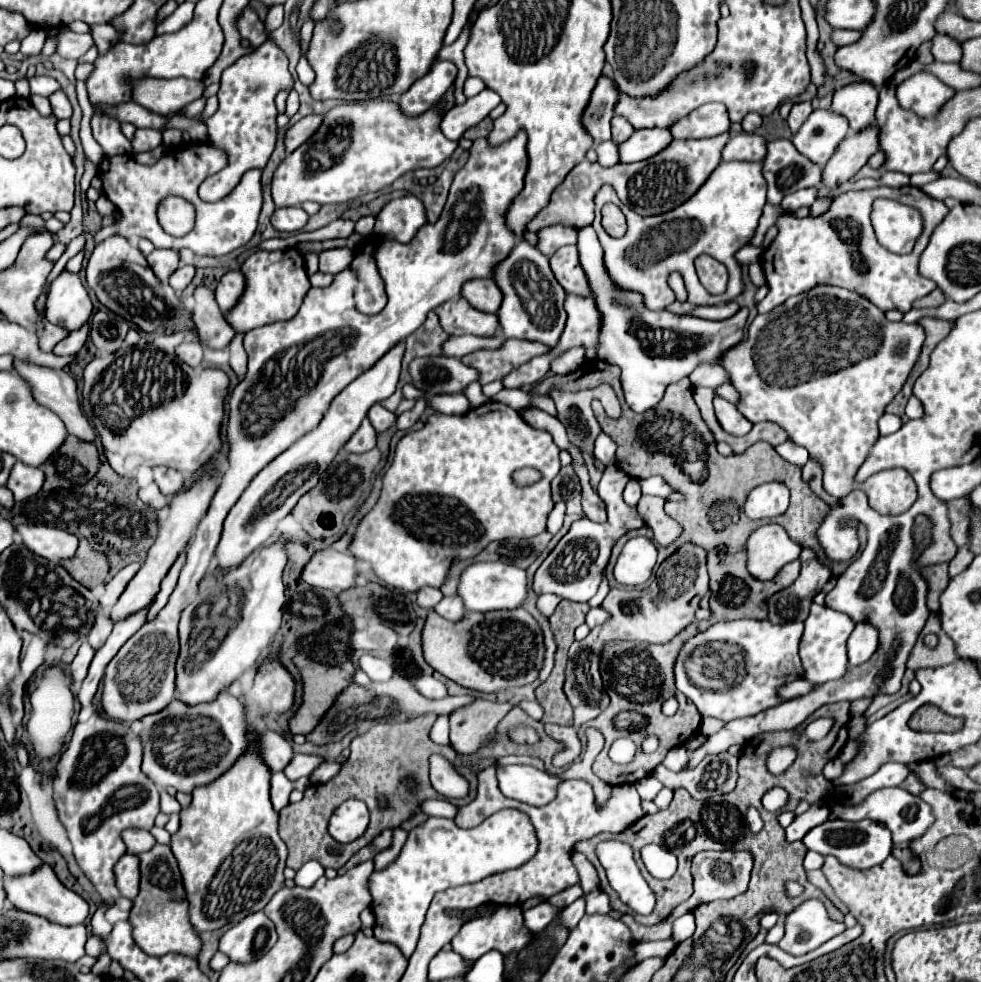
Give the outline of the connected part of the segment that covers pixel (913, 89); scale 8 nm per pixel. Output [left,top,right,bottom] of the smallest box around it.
[897,71,955,117]

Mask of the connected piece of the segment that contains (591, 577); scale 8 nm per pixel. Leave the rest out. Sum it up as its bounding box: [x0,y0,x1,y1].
[533,465,645,601]

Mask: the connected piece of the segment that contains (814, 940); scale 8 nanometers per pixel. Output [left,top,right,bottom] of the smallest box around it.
[779,899,843,955]

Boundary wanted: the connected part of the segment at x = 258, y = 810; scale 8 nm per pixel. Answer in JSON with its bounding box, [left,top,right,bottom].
[171,753,287,933]

